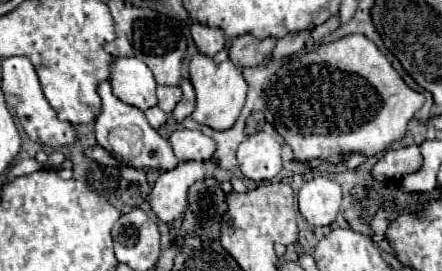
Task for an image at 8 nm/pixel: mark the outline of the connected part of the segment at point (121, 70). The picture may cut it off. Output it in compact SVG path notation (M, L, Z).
M112 58L112 92L140 110L156 106L156 82L150 68L138 58Z

